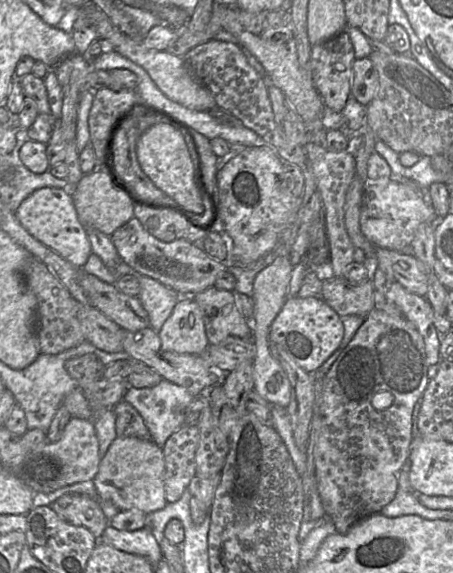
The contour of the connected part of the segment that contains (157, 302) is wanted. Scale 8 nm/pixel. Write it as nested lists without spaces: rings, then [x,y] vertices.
[[[139,275],[138,278],[140,292],[137,297],[148,314],[151,328],[158,332],[181,295],[150,277]]]

